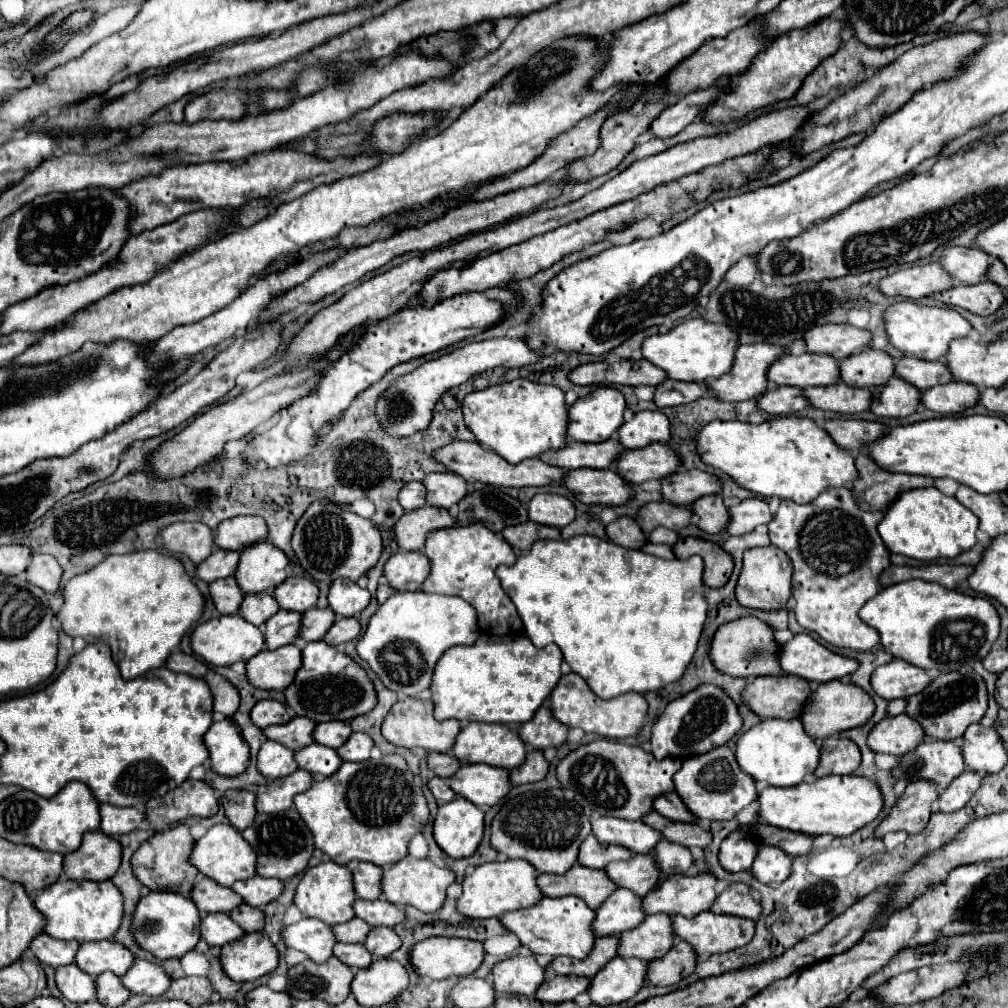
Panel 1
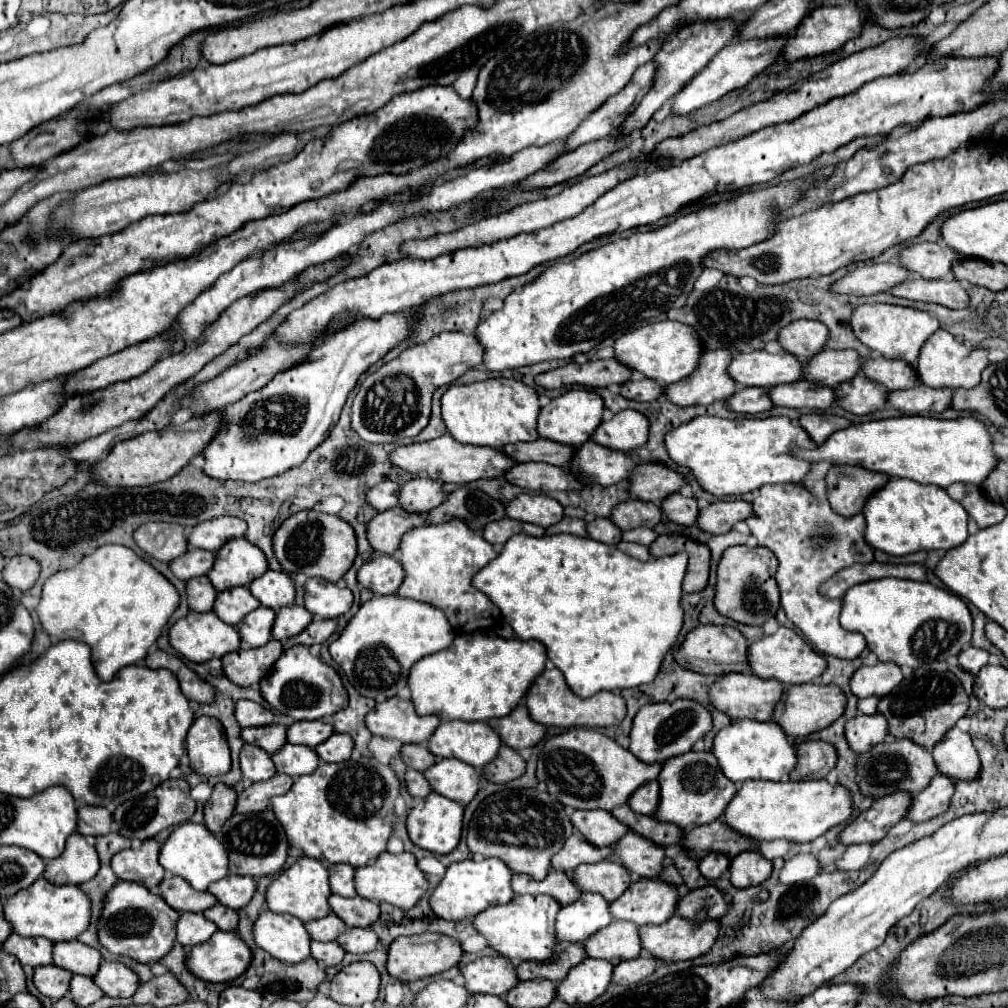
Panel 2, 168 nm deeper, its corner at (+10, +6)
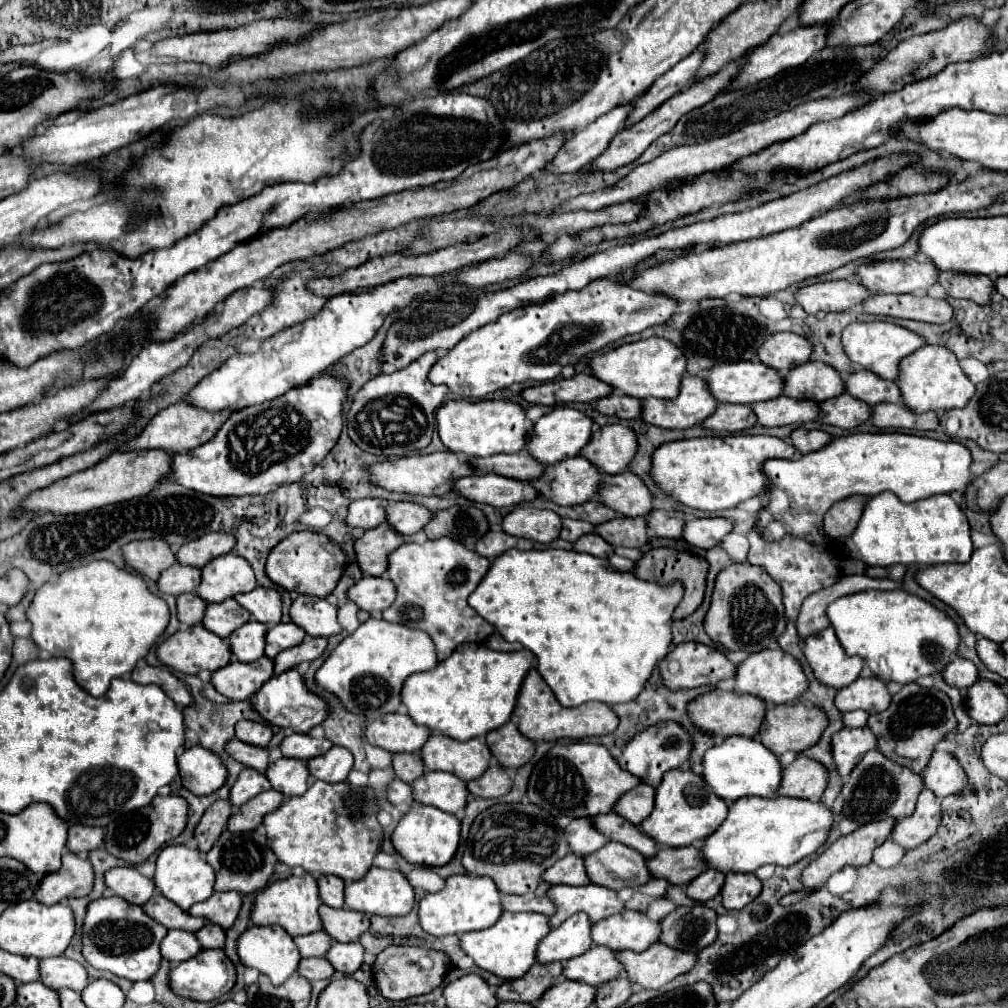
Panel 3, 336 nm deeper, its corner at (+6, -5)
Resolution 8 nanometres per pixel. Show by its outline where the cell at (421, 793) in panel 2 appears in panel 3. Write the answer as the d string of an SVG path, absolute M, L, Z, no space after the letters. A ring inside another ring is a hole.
M393 779L387 787L387 801L395 807L405 807L413 803L413 789L411 785L405 785L399 779Z

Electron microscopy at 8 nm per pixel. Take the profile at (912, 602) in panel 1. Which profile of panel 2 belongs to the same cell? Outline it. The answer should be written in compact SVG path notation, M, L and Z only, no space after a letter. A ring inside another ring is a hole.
M881 578L875 582L857 584L845 592L841 626L845 630L861 632L869 650L875 652L881 662L891 660L899 666L921 668L935 660L957 656L963 648L967 648L973 634L973 616L959 596L929 582ZM933 620L951 624L953 632L939 632L939 628L933 628ZM915 640L917 650L913 650Z

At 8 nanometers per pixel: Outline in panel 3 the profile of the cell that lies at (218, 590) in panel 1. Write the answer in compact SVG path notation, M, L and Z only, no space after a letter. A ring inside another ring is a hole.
M183 593L177 597L177 619L187 627L201 623L205 609L207 609L207 603L195 593Z

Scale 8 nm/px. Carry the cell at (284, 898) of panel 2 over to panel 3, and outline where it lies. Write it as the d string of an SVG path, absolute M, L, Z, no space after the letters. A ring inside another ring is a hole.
M303 873L299 877L291 875L287 879L273 881L261 893L257 893L251 907L251 923L253 925L279 925L291 937L307 935L321 929L321 919L317 913L319 905L321 905L321 899L317 891L317 881L309 873Z

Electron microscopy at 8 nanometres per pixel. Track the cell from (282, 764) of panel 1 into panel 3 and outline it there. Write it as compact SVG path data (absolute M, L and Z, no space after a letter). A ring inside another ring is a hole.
M245 767L245 769L241 769L235 785L229 791L229 803L239 807L239 805L247 803L249 799L253 799L255 795L259 795L259 793L263 793L267 789L271 789L267 777L257 773L255 769Z

